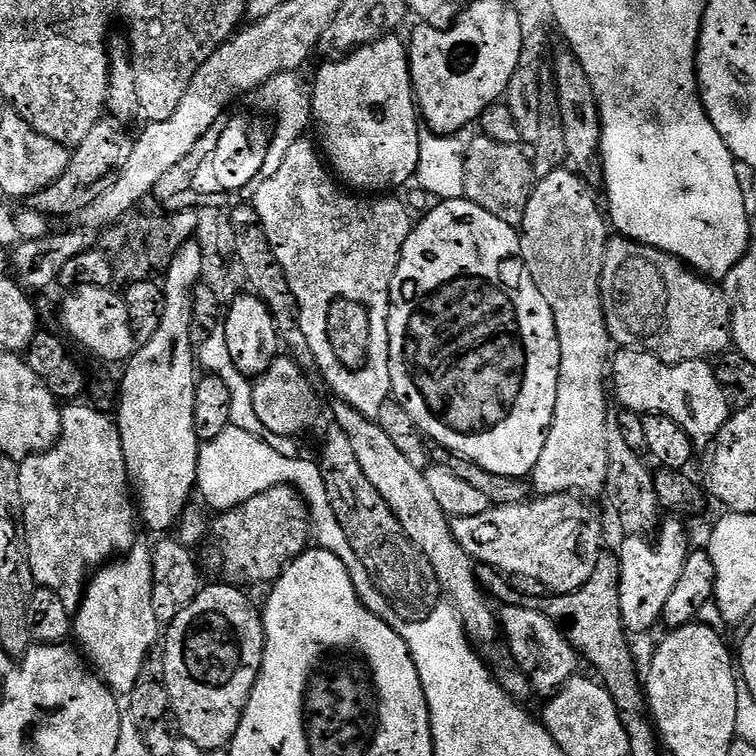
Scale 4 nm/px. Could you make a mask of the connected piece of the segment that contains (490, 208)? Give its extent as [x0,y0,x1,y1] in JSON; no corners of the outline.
[464,134,534,229]

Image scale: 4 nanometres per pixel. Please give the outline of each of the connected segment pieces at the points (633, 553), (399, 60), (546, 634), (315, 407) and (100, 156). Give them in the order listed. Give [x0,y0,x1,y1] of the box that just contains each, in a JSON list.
[[619,518,692,634],[310,34,422,194],[500,604,582,696],[252,354,320,437],[31,118,134,218]]

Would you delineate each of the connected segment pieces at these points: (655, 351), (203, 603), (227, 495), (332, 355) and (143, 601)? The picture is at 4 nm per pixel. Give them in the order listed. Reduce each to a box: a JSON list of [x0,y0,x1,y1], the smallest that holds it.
[[600,235,732,364],[162,582,264,754],[196,426,357,566],[254,138,414,418],[74,543,162,694]]

